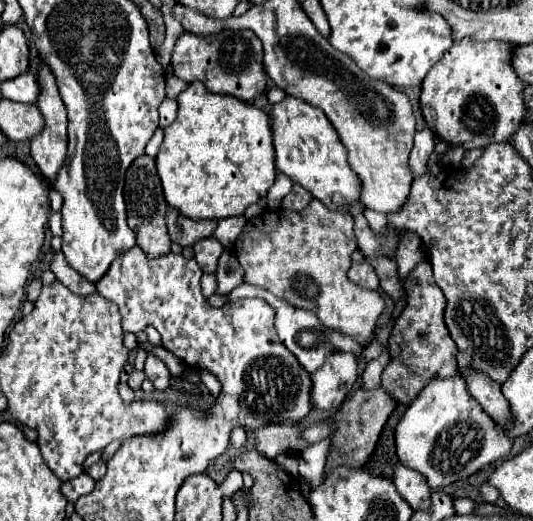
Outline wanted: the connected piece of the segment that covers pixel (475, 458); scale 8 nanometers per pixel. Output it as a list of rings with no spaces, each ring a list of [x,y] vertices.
[[[457,372],[453,378],[447,378],[447,380],[433,378],[433,382],[429,382],[425,386],[425,390],[421,390],[421,394],[409,404],[409,408],[401,416],[399,424],[395,426],[395,446],[397,446],[399,462],[403,466],[413,468],[419,474],[423,474],[429,488],[435,490],[435,488],[445,488],[449,484],[455,484],[463,478],[469,478],[469,476],[477,474],[481,468],[489,466],[491,462],[507,456],[513,442],[507,436],[503,438],[501,432],[497,432],[497,426],[493,424],[489,414],[483,412],[483,408],[477,404],[477,400],[473,400],[469,396],[465,382],[461,380],[461,374]]]

